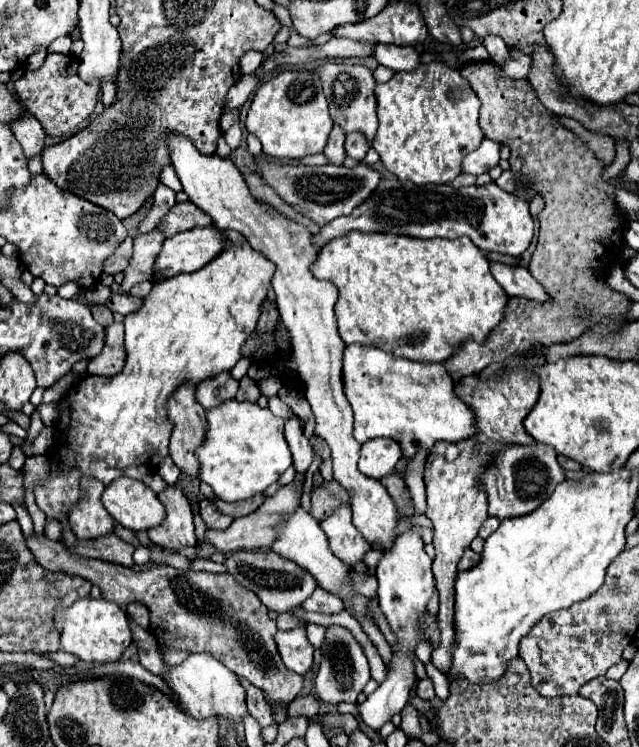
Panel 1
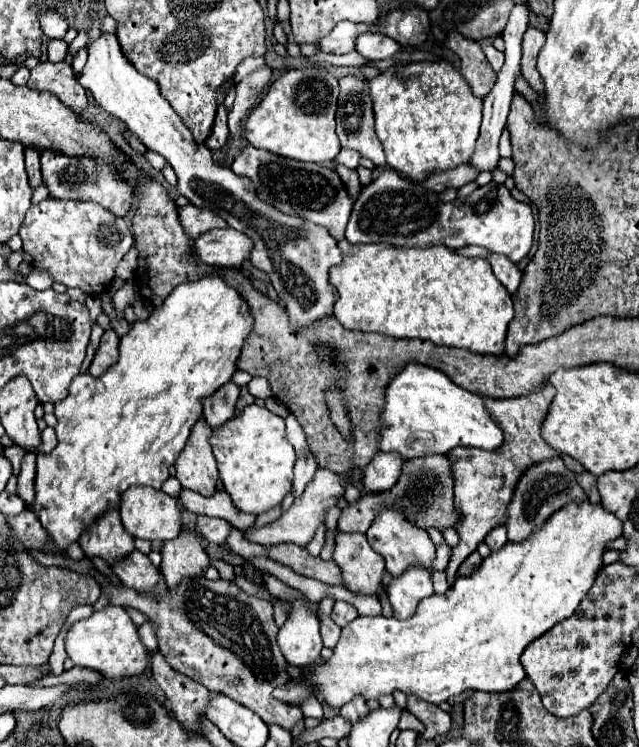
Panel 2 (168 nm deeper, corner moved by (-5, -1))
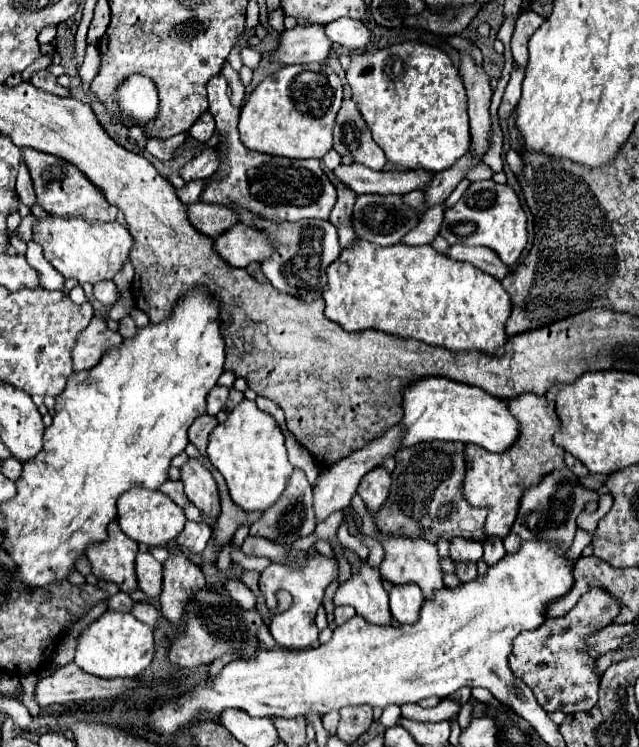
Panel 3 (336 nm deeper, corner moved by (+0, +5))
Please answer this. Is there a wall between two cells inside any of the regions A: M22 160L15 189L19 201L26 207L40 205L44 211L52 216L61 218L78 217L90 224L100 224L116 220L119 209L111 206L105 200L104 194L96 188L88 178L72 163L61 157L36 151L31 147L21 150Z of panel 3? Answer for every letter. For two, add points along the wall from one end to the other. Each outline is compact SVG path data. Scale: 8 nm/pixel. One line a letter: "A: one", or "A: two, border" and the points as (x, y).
A: two, border (23, 162), (29, 173), (37, 202)

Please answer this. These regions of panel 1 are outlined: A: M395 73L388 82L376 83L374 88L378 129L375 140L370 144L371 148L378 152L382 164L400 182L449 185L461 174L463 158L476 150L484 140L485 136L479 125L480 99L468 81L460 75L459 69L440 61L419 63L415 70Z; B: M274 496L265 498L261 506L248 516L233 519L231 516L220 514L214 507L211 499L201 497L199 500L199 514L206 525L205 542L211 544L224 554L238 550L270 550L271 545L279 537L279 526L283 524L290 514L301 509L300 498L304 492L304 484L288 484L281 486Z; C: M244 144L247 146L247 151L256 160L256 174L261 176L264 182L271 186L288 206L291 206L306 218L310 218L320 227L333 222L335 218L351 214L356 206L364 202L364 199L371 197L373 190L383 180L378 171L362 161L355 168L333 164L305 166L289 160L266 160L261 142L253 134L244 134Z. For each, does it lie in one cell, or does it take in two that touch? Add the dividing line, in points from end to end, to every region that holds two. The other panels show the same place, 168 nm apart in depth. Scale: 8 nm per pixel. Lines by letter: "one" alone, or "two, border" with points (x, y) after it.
A: one
B: two, border (233, 519), (223, 529), (207, 529)
C: one

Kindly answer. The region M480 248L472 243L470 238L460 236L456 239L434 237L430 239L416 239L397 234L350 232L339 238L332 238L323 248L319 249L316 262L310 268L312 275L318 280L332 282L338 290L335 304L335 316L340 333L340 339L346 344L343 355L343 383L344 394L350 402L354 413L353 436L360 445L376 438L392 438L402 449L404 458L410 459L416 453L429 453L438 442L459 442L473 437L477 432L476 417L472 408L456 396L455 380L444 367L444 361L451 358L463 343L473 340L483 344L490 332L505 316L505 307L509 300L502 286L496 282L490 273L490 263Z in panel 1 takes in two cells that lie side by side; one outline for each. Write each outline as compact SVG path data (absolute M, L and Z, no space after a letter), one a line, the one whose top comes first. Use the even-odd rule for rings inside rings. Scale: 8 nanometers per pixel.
M355 231L332 238L319 249L318 259L310 271L316 279L332 282L337 287L334 310L344 344L377 344L397 357L444 363L463 343L471 339L478 344L486 342L493 328L504 319L509 297L492 277L485 254L465 236L416 239L392 233Z
M349 344L343 355L344 394L354 413L353 436L360 445L376 438L392 438L402 449L404 458L416 453L429 453L438 442L459 442L477 432L476 417L472 408L456 396L455 380L444 363L424 363L397 357L377 344Z

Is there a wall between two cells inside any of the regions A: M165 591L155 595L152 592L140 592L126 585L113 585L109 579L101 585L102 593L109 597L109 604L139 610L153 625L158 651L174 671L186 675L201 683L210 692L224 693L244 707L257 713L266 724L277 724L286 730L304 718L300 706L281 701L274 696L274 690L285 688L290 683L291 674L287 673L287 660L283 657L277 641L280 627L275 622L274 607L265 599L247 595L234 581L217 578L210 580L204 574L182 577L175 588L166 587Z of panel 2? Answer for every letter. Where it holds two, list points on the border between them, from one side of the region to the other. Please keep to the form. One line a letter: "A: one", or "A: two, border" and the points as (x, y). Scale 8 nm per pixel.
A: one

